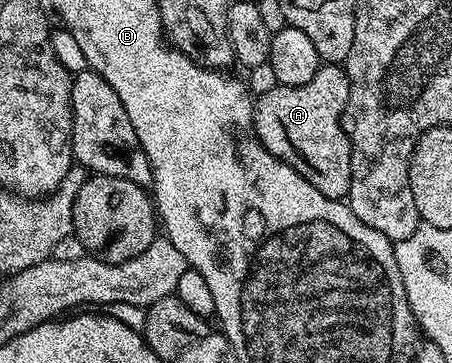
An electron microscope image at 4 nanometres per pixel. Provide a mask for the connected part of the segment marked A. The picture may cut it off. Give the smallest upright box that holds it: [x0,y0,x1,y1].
[254,63,352,200]

